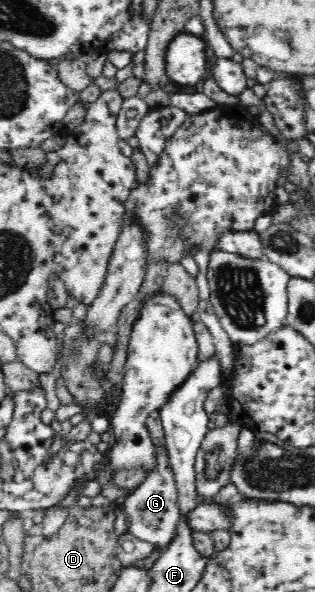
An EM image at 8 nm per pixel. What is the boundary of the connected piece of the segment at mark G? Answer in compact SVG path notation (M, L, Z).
M165 442L154 445L153 459L155 460L153 466L147 472L147 478L136 489L132 490L122 507L125 509L127 532L140 540L152 543L154 547L157 547L156 550L160 551L158 547L167 547L168 543L171 542L178 523L179 509L175 475L172 471L172 462L169 460L169 447Z

